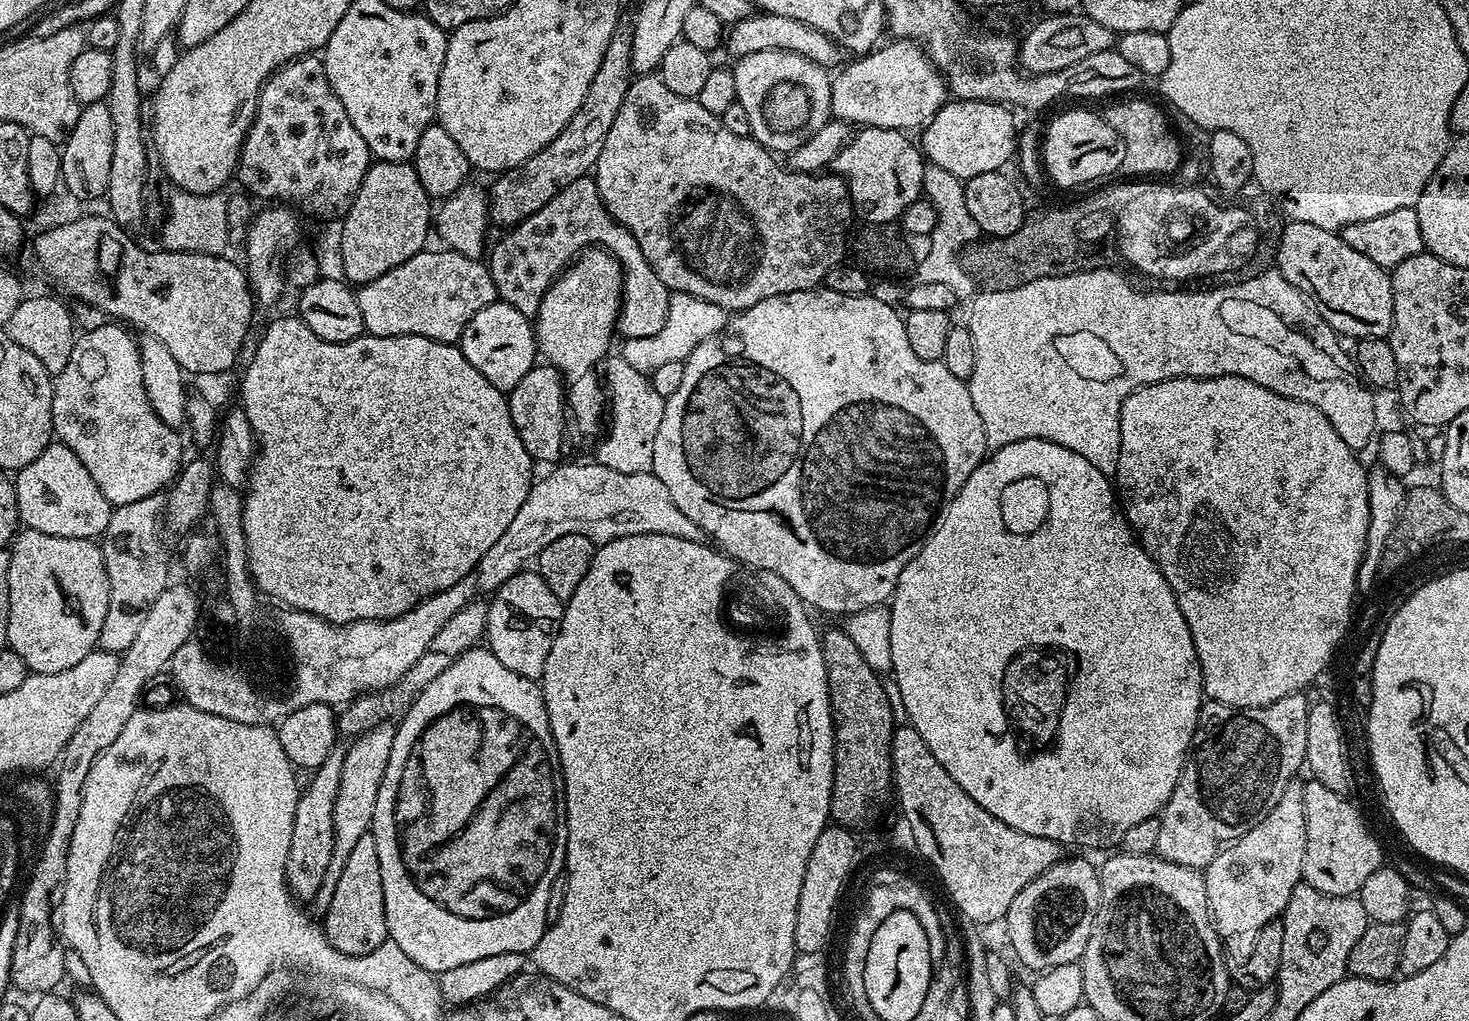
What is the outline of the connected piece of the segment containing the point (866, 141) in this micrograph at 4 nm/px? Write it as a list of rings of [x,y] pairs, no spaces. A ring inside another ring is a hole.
[[[860,130],[855,133],[854,139],[836,155],[834,168],[842,174],[848,184],[849,194],[852,197],[852,206],[857,217],[864,219],[868,226],[888,226],[891,220],[899,221],[901,216],[915,200],[921,199],[924,190],[924,169],[926,157],[915,143],[907,140],[905,133],[900,130]]]

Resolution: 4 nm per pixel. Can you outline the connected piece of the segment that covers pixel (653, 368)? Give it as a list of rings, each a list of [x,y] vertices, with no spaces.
[[[672,292],[669,295],[670,310],[666,310],[666,323],[658,334],[650,334],[650,338],[634,338],[624,340],[622,355],[634,370],[645,374],[660,372],[667,364],[679,365],[688,359],[689,354],[701,342],[711,336],[717,336],[728,325],[730,316],[723,308],[713,302],[703,301],[700,297],[692,297],[688,293]]]

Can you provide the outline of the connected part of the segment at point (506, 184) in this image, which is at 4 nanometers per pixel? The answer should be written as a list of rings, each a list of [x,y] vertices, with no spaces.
[[[620,26],[610,38],[610,46],[606,46],[602,66],[598,66],[590,82],[590,90],[586,90],[586,98],[582,98],[582,106],[578,106],[574,118],[562,126],[558,138],[538,150],[538,154],[526,158],[526,162],[499,173],[493,179],[496,181],[492,188],[490,184],[487,189],[488,215],[493,225],[501,224],[501,229],[507,230],[514,224],[522,223],[534,214],[534,210],[542,210],[554,194],[566,190],[570,182],[578,182],[578,178],[589,175],[595,169],[603,142],[618,115],[633,76],[632,30],[631,27]]]

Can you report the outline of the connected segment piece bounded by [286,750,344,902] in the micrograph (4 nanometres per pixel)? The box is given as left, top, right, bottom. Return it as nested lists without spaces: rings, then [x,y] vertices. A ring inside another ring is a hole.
[[[333,750],[320,768],[311,773],[312,781],[300,794],[294,814],[294,830],[290,834],[290,854],[286,854],[286,882],[288,891],[297,901],[315,901],[318,886],[326,876],[326,866],[334,850],[334,802],[338,794],[338,782],[342,778],[344,752]]]

